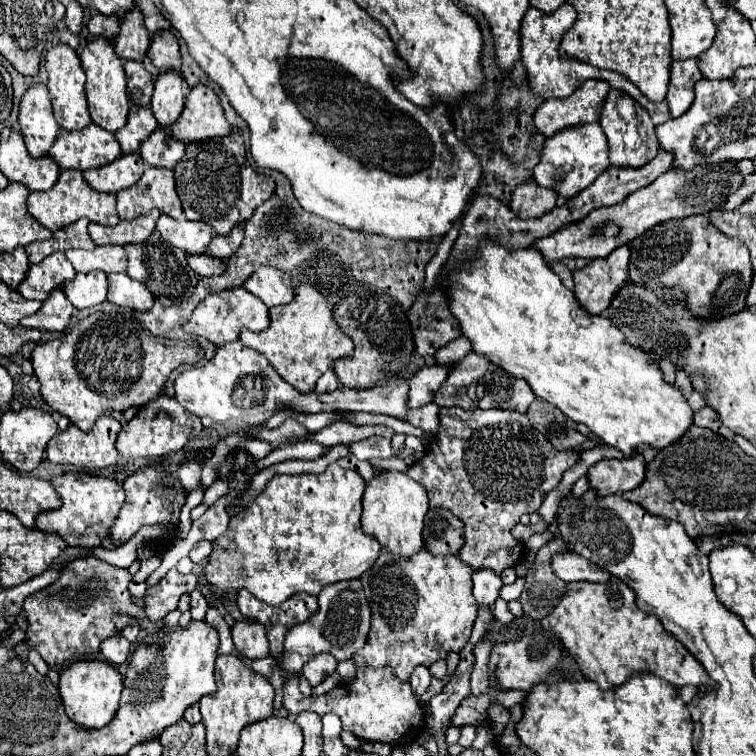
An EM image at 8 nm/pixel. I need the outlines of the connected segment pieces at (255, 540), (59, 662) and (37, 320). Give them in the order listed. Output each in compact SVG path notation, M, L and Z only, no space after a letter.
M329 464L323 474L277 474L273 476L265 490L253 500L253 504L243 510L231 526L235 536L223 536L219 542L213 542L213 552L207 560L203 576L207 584L219 588L223 594L237 592L241 588L249 590L255 598L279 606L289 596L297 592L307 592L317 596L323 586L361 578L367 568L373 566L375 558L381 552L381 546L375 538L369 538L361 530L361 498L365 492L365 480L355 470L345 470L339 464Z
M85 558L71 562L63 572L61 578L51 584L49 588L29 596L23 604L23 614L29 620L27 642L13 648L19 660L27 660L29 648L35 648L43 660L51 666L67 666L75 660L83 658L99 658L99 644L119 634L127 624L139 624L143 620L163 620L171 610L177 608L179 598L183 594L191 594L197 588L195 574L179 574L175 568L161 578L157 586L147 588L145 592L145 608L139 608L131 602L131 594L127 584L131 582L131 574L123 568L109 566L97 558Z
M53 290L51 296L37 310L37 314L23 318L21 326L63 332L67 328L67 324L71 322L71 316L73 316L73 306L67 300L67 296L61 290Z

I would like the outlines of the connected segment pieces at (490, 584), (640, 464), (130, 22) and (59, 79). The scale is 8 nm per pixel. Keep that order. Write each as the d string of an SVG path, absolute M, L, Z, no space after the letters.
M473 570L473 596L479 606L493 606L499 598L501 578L493 570Z
M641 454L625 460L601 460L589 468L587 476L599 494L623 494L645 480L645 460Z
M133 8L131 12L125 14L125 20L121 24L121 32L115 38L115 52L117 56L127 62L127 60L135 60L141 62L149 50L149 32L143 24L143 14L139 12L139 8Z
M65 44L53 46L45 56L45 68L49 74L47 86L49 86L49 94L51 94L51 102L53 102L53 116L55 116L57 124L69 132L89 126L91 118L89 118L87 100L85 100L85 72L81 68L81 62L79 62L75 50Z

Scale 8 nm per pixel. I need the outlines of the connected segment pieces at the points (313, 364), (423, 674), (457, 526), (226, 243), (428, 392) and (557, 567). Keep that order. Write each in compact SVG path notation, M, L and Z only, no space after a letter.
M301 284L295 292L293 302L289 302L287 306L275 306L269 310L269 314L271 326L263 332L243 330L241 342L271 360L271 366L277 370L277 374L301 394L313 392L315 382L329 368L333 368L335 360L351 356L351 338L341 332L327 300L311 284Z
M417 666L411 680L409 680L409 684L411 684L413 692L415 692L415 698L421 698L421 694L429 688L429 682L431 682L429 670L425 666Z
M433 508L427 512L423 546L435 556L453 556L463 546L463 522L449 510Z
M235 226L227 236L213 236L207 254L213 258L231 258L243 242L243 228Z
M425 366L421 368L413 378L409 378L409 408L421 408L429 402L433 402L433 394L439 390L439 386L445 382L449 374L449 368L445 366Z
M569 550L555 554L551 558L551 568L565 582L579 582L579 580L607 582L607 578L611 578L611 574L599 570L595 564L587 562L583 556Z

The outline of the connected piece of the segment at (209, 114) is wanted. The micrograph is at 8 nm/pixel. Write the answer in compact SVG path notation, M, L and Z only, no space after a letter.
M195 86L187 96L181 118L171 126L171 136L181 142L201 142L209 138L223 138L231 132L223 116L217 94L209 86Z

